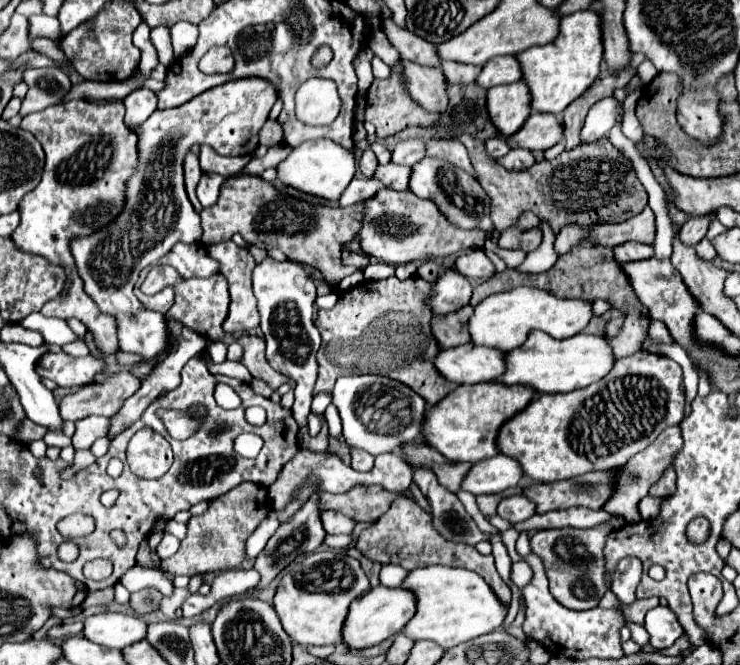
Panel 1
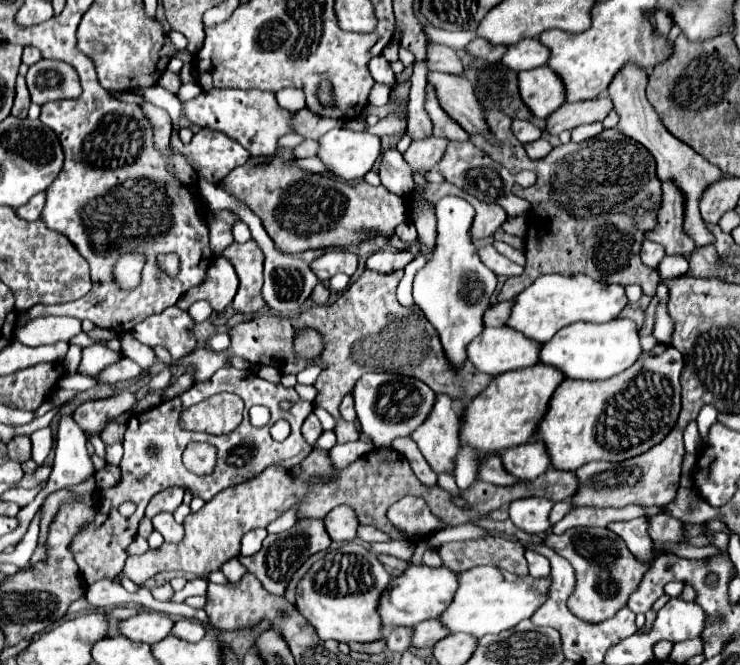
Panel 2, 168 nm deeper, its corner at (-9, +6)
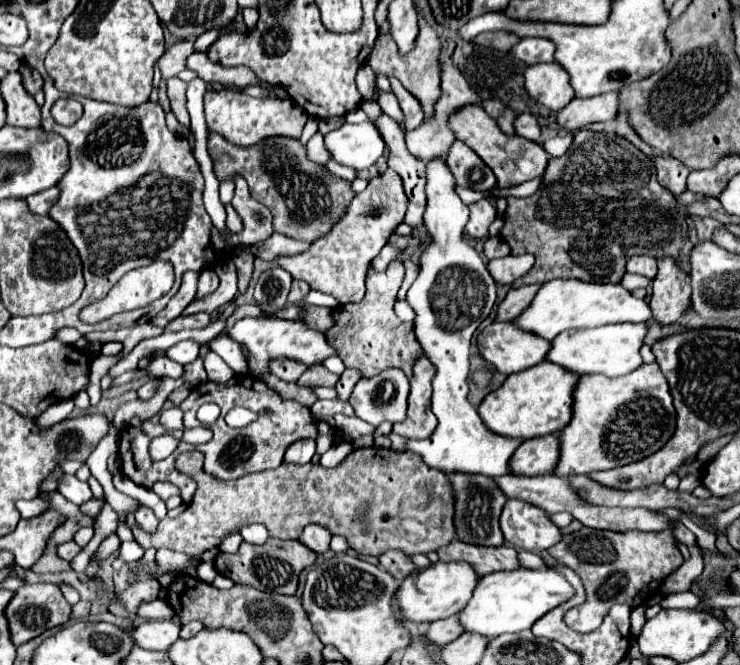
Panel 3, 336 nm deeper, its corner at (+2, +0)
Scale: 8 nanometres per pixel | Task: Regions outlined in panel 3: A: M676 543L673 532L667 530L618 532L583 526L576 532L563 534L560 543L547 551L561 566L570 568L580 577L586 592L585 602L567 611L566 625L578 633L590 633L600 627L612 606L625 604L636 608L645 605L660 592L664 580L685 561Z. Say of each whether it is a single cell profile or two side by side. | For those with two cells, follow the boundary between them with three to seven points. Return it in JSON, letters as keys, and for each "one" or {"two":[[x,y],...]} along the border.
{"A":"one"}

